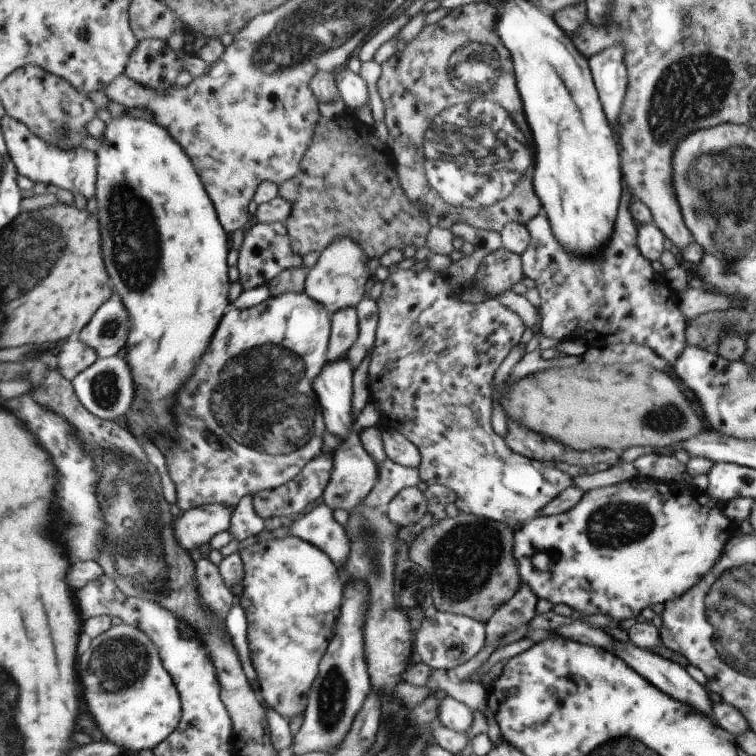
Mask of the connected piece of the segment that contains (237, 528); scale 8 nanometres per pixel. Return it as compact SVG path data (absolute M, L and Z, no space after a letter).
M252 494L243 496L230 515L228 532L239 543L247 543L262 531L263 519L253 510Z

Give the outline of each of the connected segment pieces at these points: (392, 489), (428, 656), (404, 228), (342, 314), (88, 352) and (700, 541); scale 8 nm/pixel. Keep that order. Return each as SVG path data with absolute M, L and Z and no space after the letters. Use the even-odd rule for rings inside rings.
M387 458L377 467L377 470L376 484L360 503L368 508L376 508L380 504L389 503L399 490L406 487L416 487L420 481L417 468L403 467Z
M436 611L429 618L423 617L421 626L414 630L413 651L420 662L423 662L429 669L450 672L482 650L485 636L485 626L480 621L457 613Z
M336 118L316 121L315 134L300 164L300 171L292 179L278 186L278 196L291 205L291 214L285 220L284 228L289 236L289 245L296 256L324 251L330 243L346 237L355 242L369 259L379 259L392 248L402 251L406 246L416 249L427 246L428 233L434 228L419 205L408 200L400 188L393 164L392 152L387 150L377 138L355 136L349 128L341 128Z
M345 308L331 314L331 336L328 344L328 363L335 363L345 356L358 336L358 321L355 308Z
M79 335L65 341L57 356L60 372L71 381L85 373L89 364L97 363L101 359L95 350L89 349L80 340Z
M638 476L635 480L586 491L573 509L557 515L538 515L512 534L512 556L517 562L520 585L526 585L537 600L567 606L575 614L602 614L615 622L637 619L645 606L684 595L715 566L729 538L729 530L719 526L723 518L720 507L720 502L698 489L687 494L681 492L677 483L659 483ZM537 552L551 552L551 559L555 559L549 575L531 568L529 558Z

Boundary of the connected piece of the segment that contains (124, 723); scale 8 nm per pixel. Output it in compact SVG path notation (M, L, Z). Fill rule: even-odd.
M123 625L110 628L91 642L91 648L81 656L79 676L85 688L85 700L97 726L117 747L139 753L140 750L156 748L175 728L180 720L180 701L169 674L161 666L157 650L144 633L134 627Z

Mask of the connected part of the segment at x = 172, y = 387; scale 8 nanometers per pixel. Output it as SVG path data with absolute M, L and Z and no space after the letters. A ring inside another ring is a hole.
M124 111L119 118L111 118L109 124L105 124L105 131L99 137L100 147L96 151L98 159L98 180L96 183L96 200L99 202L99 220L101 220L101 238L103 238L103 252L105 268L109 268L109 280L112 281L113 291L123 304L127 315L130 317L130 330L123 348L127 350L126 364L130 367L134 381L134 398L130 410L125 414L129 428L136 434L137 439L147 441L148 432L151 428L171 428L171 416L167 408L171 406L171 396L179 388L179 384L191 374L195 362L203 354L219 318L225 312L227 306L227 236L218 222L215 210L210 199L207 197L203 184L199 181L194 166L181 149L181 146L171 138L168 130L150 121L149 118L133 116L130 111Z

